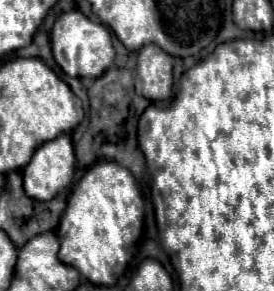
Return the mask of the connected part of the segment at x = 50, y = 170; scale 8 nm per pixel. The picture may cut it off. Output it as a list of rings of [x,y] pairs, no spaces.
[[[63,133],[33,153],[29,165],[23,169],[25,193],[37,201],[49,201],[71,183],[73,173],[73,143],[71,137]]]

